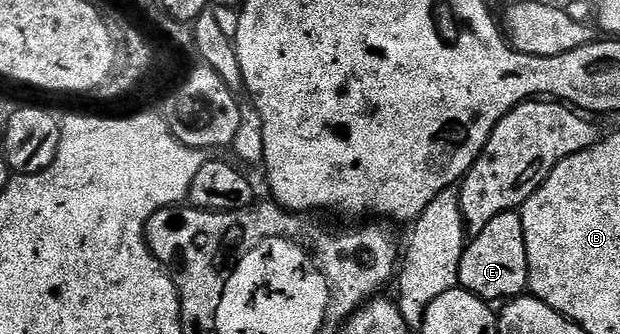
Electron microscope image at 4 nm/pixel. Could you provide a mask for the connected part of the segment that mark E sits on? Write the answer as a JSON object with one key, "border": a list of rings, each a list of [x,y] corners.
{"border":[[[520,213],[497,214],[483,232],[468,239],[457,277],[460,289],[485,299],[490,304],[520,298],[529,288],[527,244],[523,240]]]}

